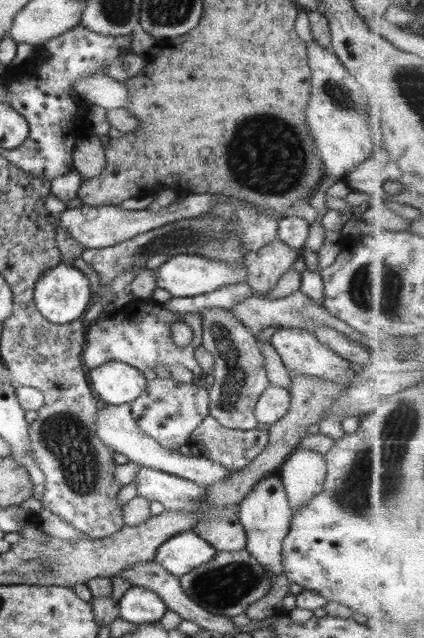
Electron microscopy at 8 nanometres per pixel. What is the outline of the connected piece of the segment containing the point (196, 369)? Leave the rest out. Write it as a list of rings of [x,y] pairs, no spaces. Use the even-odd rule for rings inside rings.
[[[137,298],[109,315],[101,315],[97,321],[99,323],[92,328],[87,339],[87,346],[82,352],[82,361],[85,367],[97,368],[109,361],[119,361],[134,366],[143,373],[144,371],[155,370],[157,366],[171,368],[180,364],[194,372],[198,377],[205,375],[194,357],[195,348],[201,345],[203,336],[200,313],[179,314],[167,310],[164,305],[153,300]],[[181,321],[190,325],[190,329],[194,333],[193,340],[184,347],[175,344],[171,338],[172,325]]]

